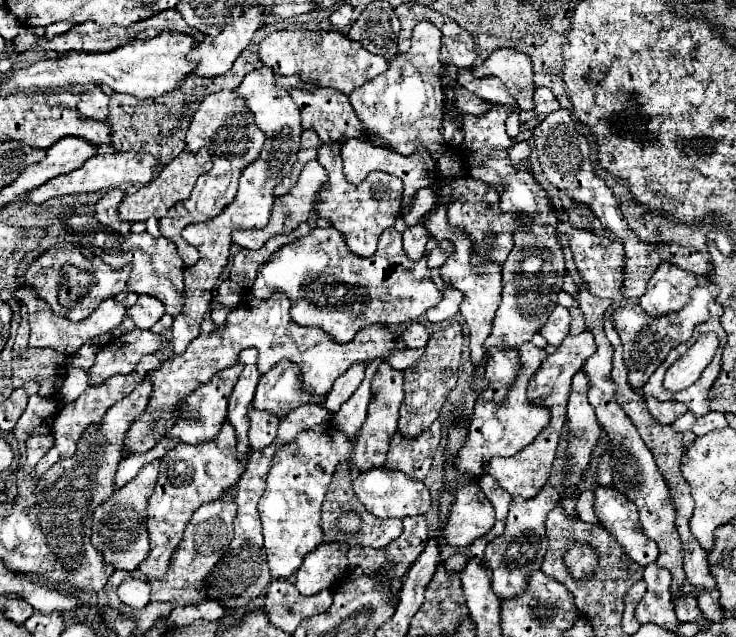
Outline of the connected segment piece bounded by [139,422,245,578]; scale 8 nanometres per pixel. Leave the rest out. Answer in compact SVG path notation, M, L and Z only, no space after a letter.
M225 422L221 432L213 440L205 440L199 444L177 444L173 450L169 450L161 458L159 468L159 480L153 490L153 496L149 498L149 514L147 514L147 532L151 542L149 556L139 564L139 570L149 578L157 578L165 574L165 568L169 568L169 560L173 556L173 548L177 548L185 524L191 520L193 512L205 504L213 502L221 496L223 490L237 484L241 478L241 472L245 472L245 464L239 464L235 460L235 428L231 422Z

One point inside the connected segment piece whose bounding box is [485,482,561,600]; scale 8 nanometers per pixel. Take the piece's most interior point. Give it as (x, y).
(519, 550)

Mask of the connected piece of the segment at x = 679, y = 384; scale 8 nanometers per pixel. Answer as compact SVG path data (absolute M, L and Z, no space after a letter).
M713 334L699 336L699 340L689 348L689 352L681 356L681 360L677 360L677 364L673 364L665 374L665 388L669 392L677 392L691 386L713 358L717 346L719 346L717 336Z

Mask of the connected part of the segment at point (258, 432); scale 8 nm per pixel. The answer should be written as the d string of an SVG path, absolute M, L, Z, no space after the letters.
M251 408L249 418L251 418L251 426L249 426L251 448L261 450L261 448L269 446L277 436L279 418L273 412L261 412L261 410L255 410L255 408Z

